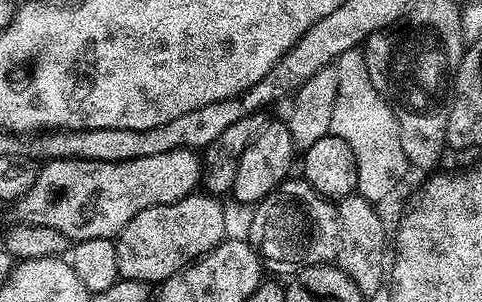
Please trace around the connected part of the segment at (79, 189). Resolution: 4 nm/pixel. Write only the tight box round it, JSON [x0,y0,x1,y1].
[26,148,202,243]

